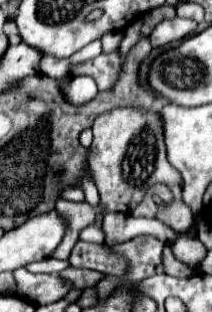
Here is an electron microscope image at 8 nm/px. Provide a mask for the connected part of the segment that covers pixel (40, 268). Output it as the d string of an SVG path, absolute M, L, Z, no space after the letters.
M45 259L41 263L29 263L25 269L31 273L47 273L47 275L57 275L59 271L67 269L69 261L59 261L59 259Z

